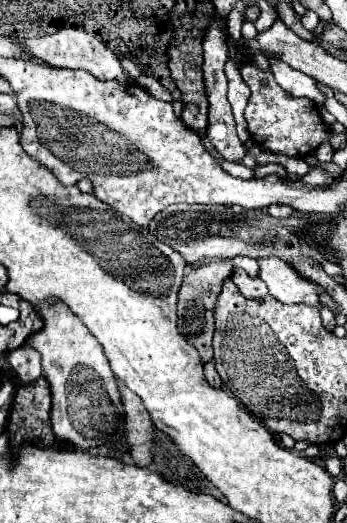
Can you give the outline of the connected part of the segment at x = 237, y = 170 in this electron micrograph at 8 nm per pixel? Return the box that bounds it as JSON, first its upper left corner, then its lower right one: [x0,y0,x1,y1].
[221,162,253,178]

